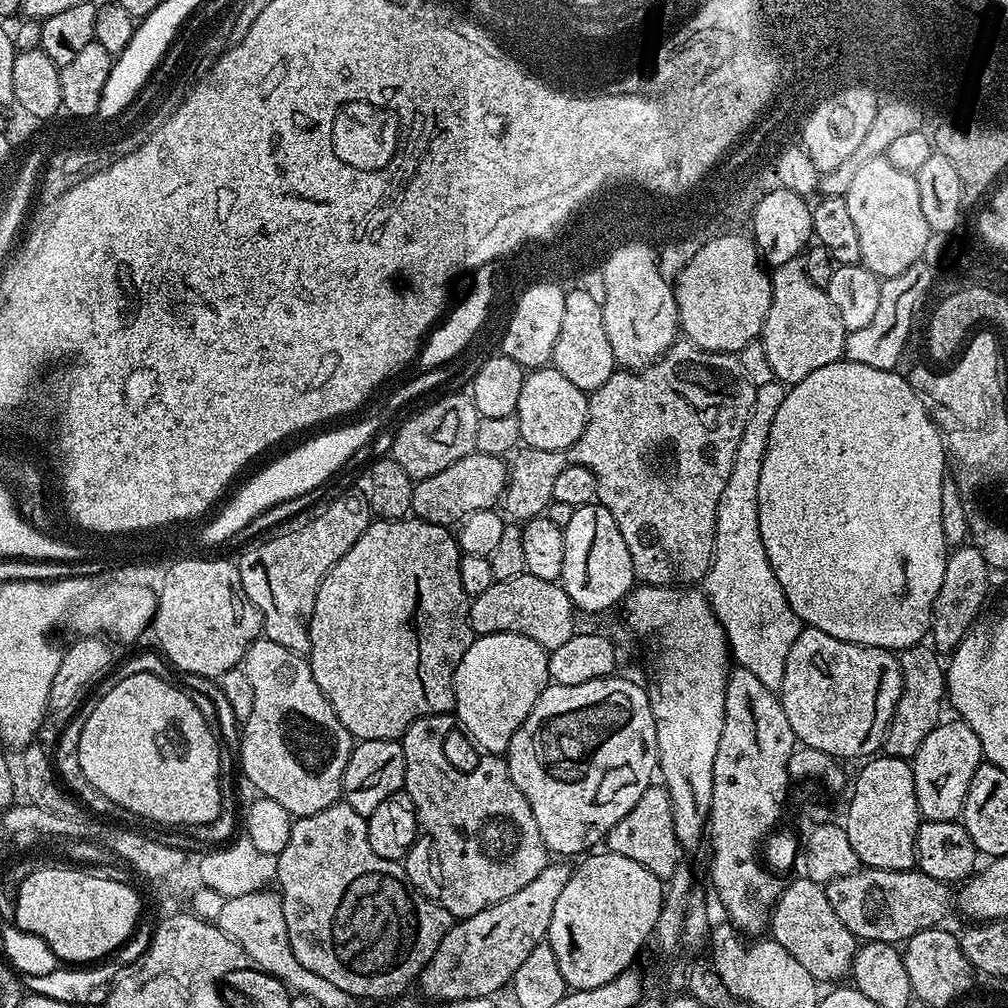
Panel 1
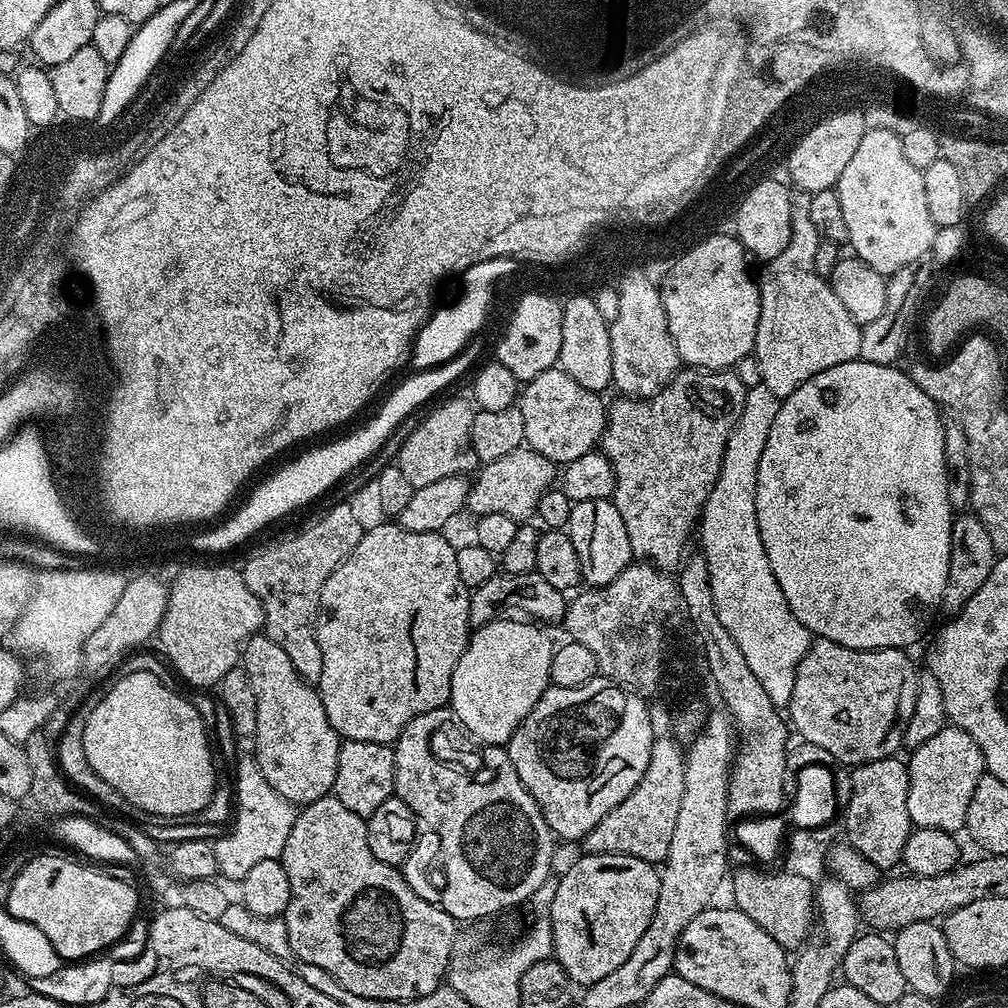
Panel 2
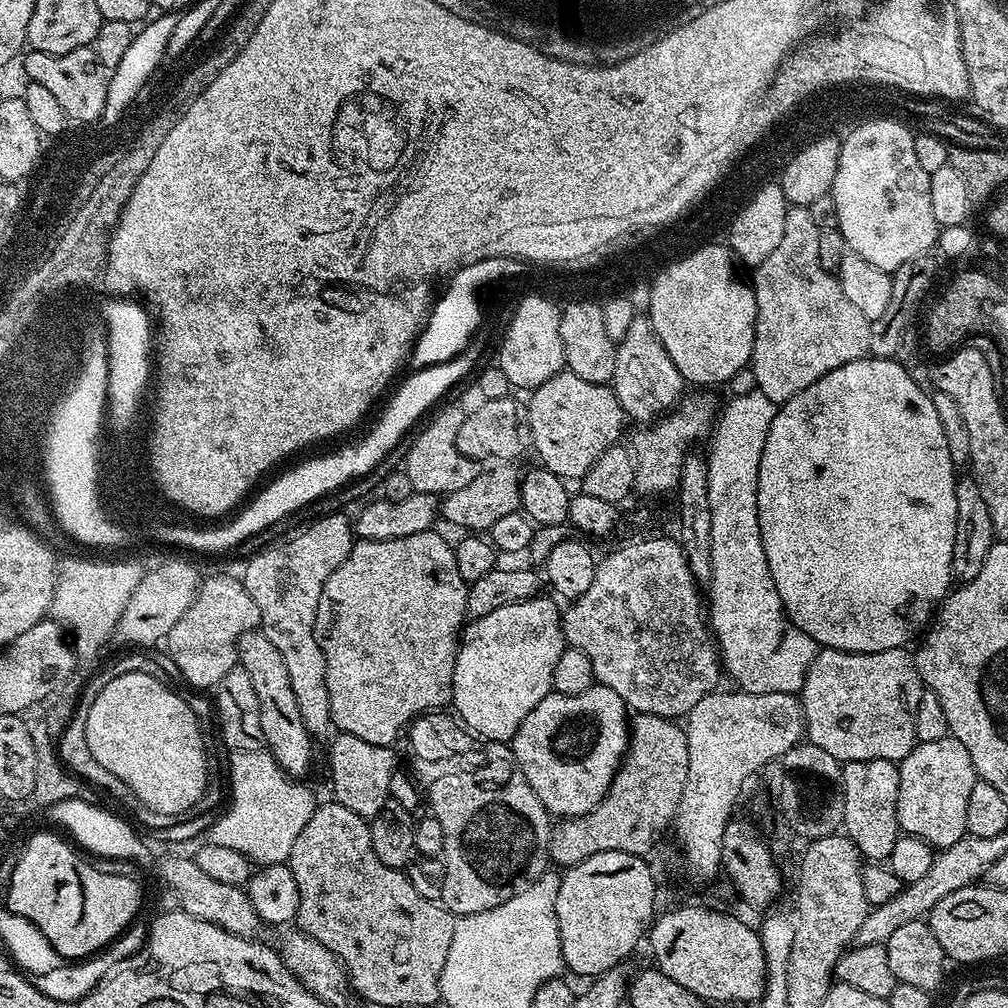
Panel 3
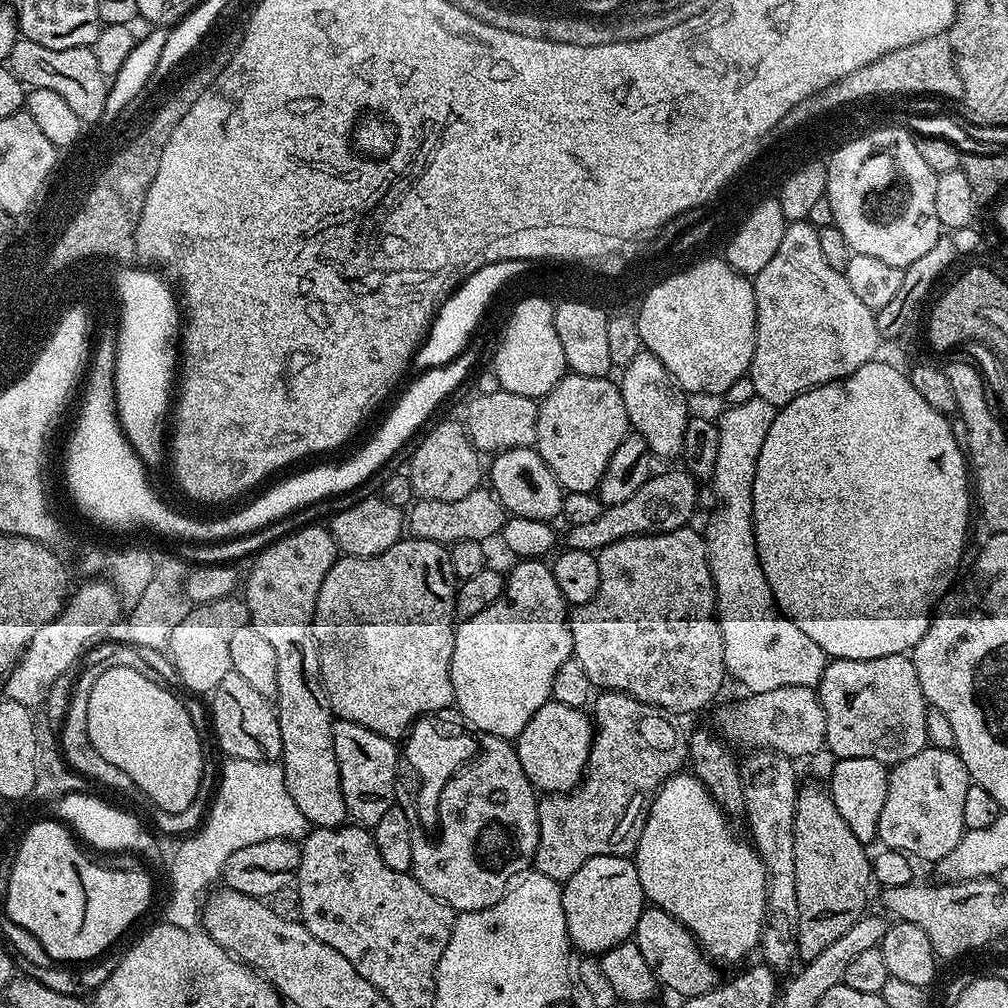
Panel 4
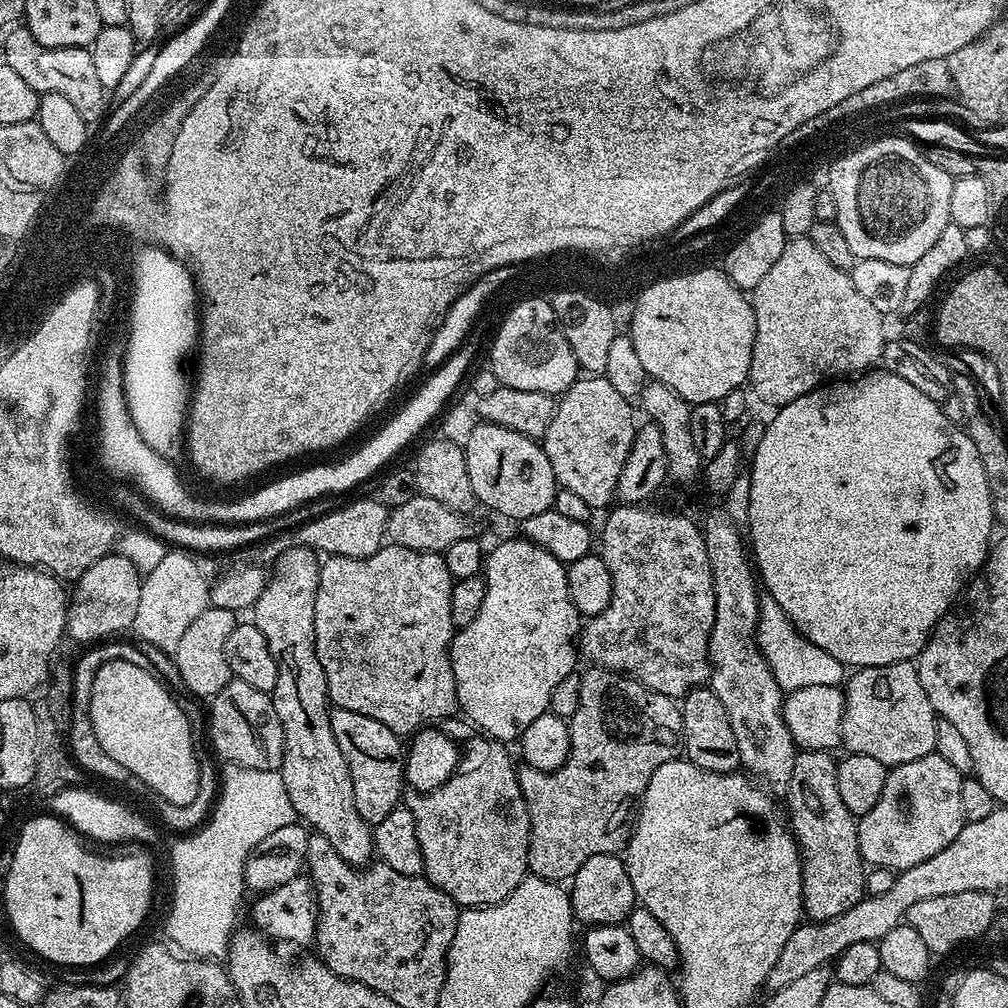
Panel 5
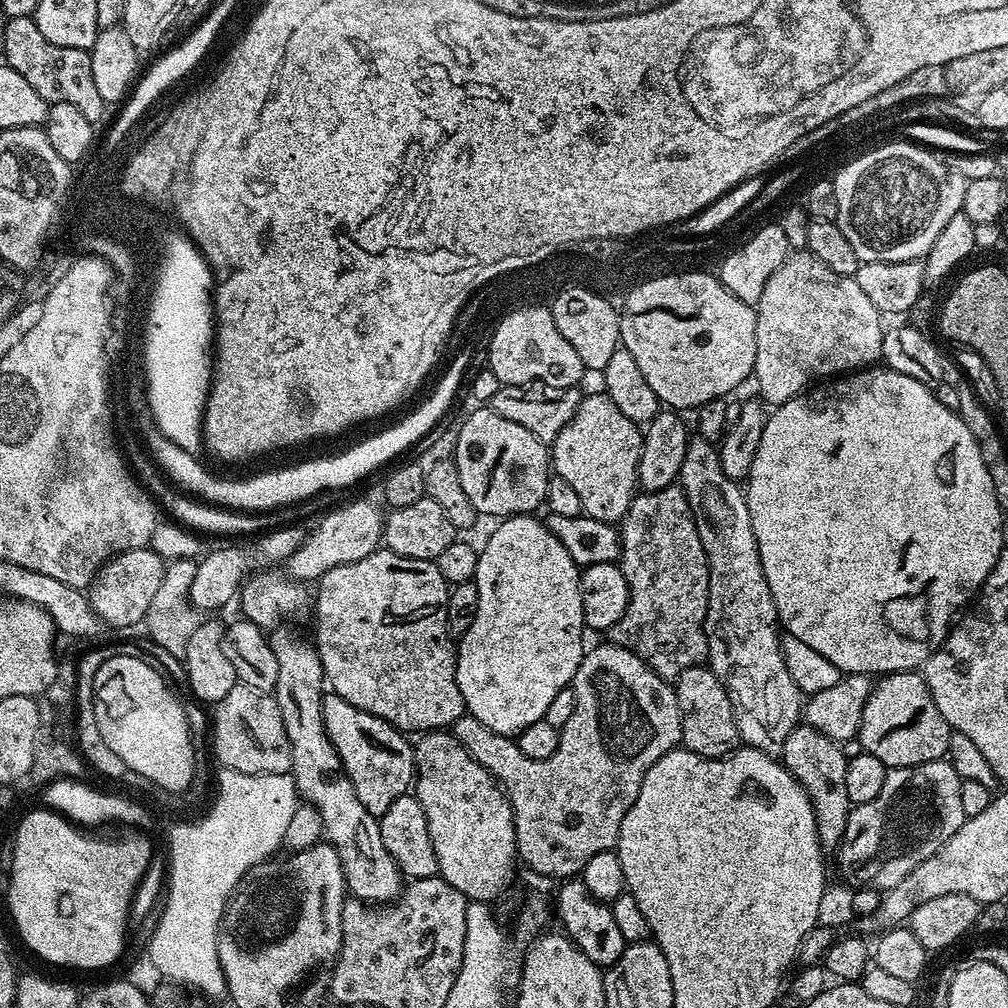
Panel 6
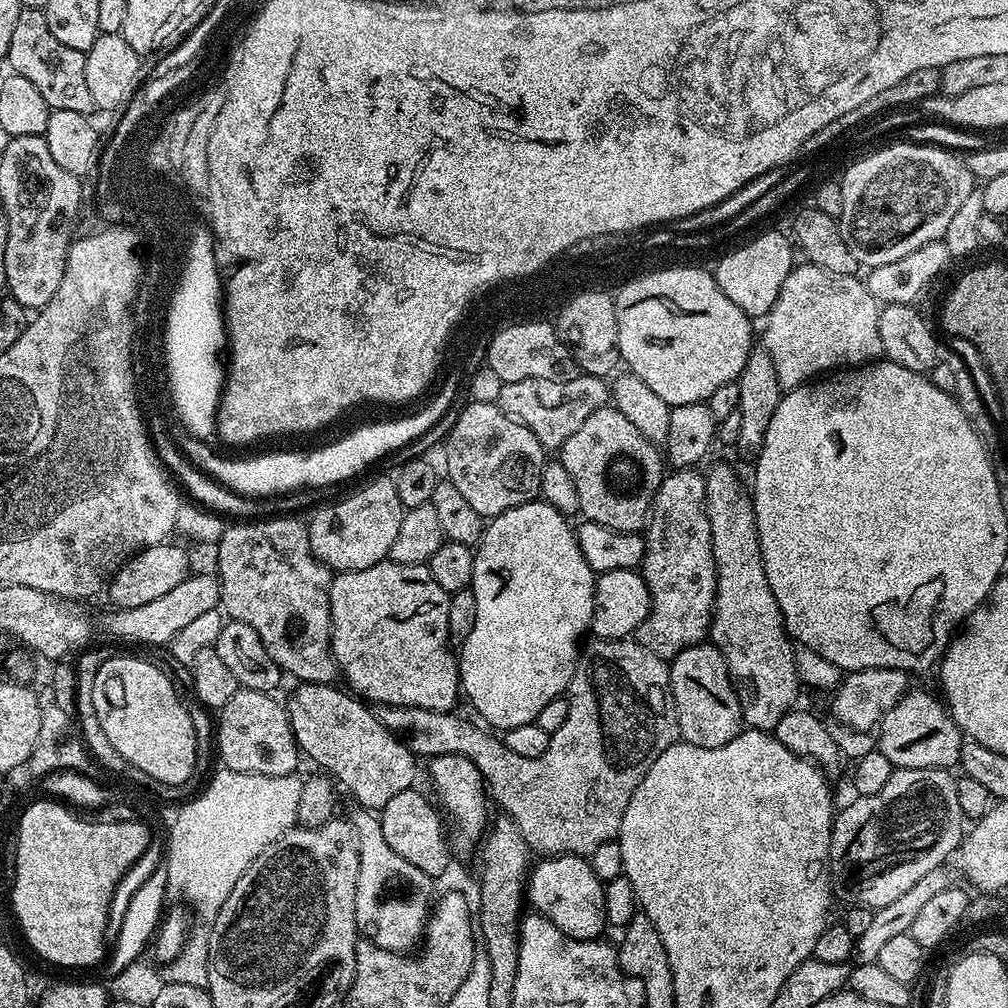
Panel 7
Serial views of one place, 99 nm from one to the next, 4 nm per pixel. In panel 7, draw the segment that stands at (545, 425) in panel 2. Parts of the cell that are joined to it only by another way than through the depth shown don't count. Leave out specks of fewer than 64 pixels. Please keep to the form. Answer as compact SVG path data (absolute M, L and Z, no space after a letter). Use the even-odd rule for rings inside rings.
M605 406L594 410L594 414L590 414L590 418L586 418L586 422L582 422L570 438L566 438L564 445L558 449L558 458L566 466L570 478L574 478L574 490L578 490L580 503L579 515L583 519L598 522L615 532L639 533L645 527L652 500L665 478L666 468L662 463L661 449L647 440L616 407Z

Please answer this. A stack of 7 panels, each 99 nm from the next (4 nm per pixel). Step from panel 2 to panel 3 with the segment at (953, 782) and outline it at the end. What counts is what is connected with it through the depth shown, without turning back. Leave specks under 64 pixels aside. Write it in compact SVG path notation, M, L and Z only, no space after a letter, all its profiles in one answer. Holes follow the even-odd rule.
M951 734L938 738L934 742L919 742L915 748L910 750L910 754L906 754L904 760L898 764L900 773L898 774L898 822L900 823L900 831L906 836L916 836L920 840L924 840L927 844L931 844L933 849L939 850L954 846L954 842L961 840L967 833L966 826L966 806L970 806L970 790L974 790L978 779L974 770L974 762L970 762L970 754L966 751L966 746L962 746L962 742L955 740Z

